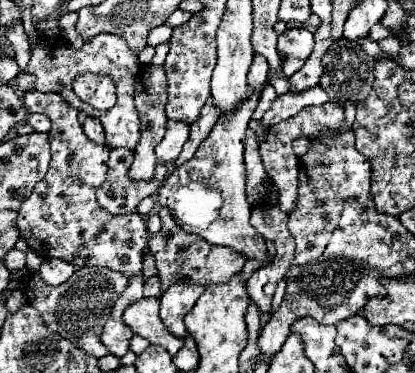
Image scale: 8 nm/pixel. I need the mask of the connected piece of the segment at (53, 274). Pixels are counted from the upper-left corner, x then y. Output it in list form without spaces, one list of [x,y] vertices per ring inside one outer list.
[[[45,260],[39,268],[39,276],[51,284],[51,286],[57,286],[57,284],[63,284],[69,280],[69,276],[75,272],[77,268],[69,262],[63,262],[63,260]]]

